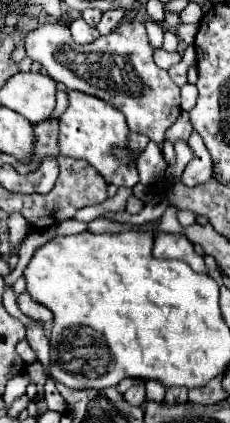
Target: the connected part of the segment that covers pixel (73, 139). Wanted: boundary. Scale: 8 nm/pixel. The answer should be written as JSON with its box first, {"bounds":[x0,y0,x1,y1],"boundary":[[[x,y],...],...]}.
{"bounds":[58,91,138,187],"boundary":[[[68,91],[68,109],[58,119],[60,133],[58,133],[58,147],[60,155],[72,157],[72,159],[84,159],[88,161],[108,183],[114,185],[126,185],[134,187],[138,183],[138,171],[136,163],[122,161],[112,155],[114,145],[126,145],[128,125],[122,113],[108,105],[106,101],[98,101],[98,97],[80,93],[80,91]]]}

